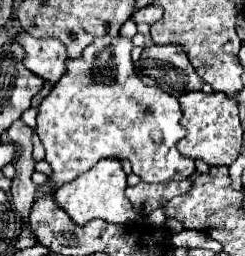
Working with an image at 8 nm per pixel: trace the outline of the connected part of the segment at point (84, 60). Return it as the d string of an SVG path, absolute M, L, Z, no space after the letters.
M123 36L95 38L83 50L81 58L75 58L75 60L69 58L65 62L65 74L53 86L49 96L41 102L35 130L45 146L45 152L47 152L45 160L52 168L52 174L48 180L55 188L67 184L67 180L73 180L85 172L85 124L89 124L89 118L91 118L91 126L93 126L91 144L95 144L95 148L99 150L99 154L89 158L91 164L95 164L101 158L111 158L111 156L113 158L127 158L133 162L133 172L143 182L185 180L193 174L195 162L177 150L177 142L185 136L185 130L179 124L179 120L183 116L179 100L161 88L145 86L137 78L133 64L131 64L131 50L133 50L131 38L123 38Z

